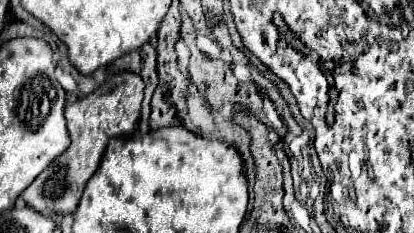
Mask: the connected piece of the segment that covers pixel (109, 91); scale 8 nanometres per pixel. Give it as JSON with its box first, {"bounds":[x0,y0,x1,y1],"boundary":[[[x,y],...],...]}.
{"bounds":[24,72,144,214],"boundary":[[[120,72],[108,78],[98,90],[78,98],[66,106],[66,122],[72,144],[56,158],[24,192],[24,202],[42,214],[74,214],[82,198],[88,178],[96,172],[100,158],[114,136],[128,136],[136,130],[140,104],[144,98],[144,82],[134,72]]]}

